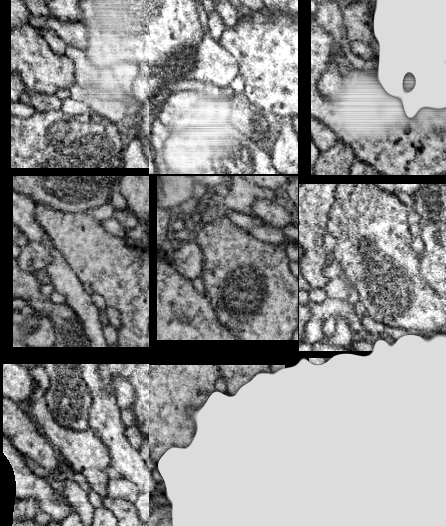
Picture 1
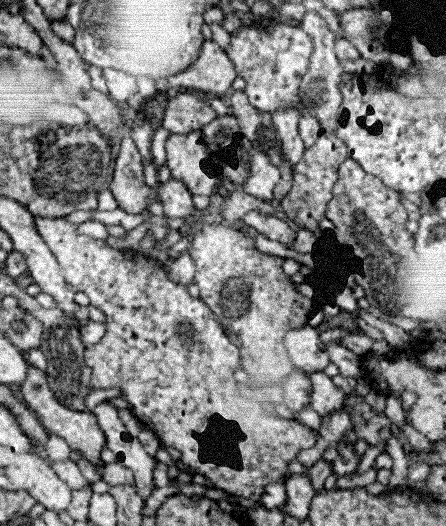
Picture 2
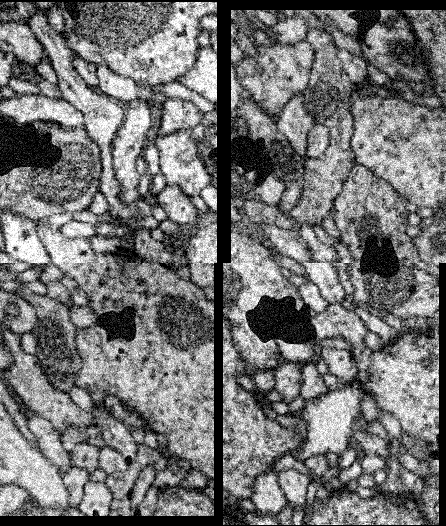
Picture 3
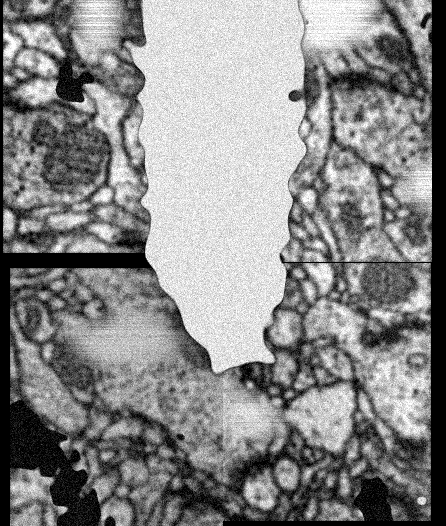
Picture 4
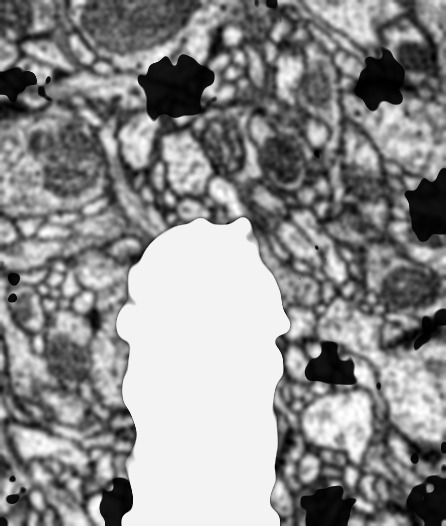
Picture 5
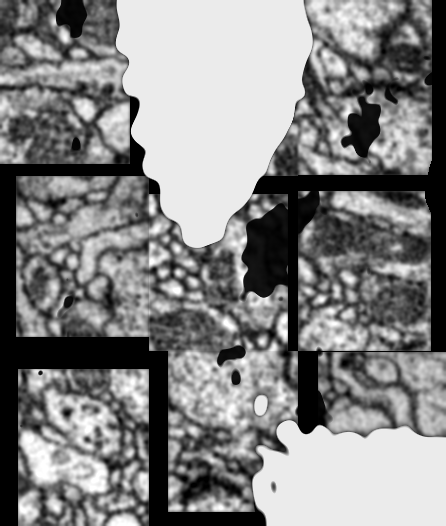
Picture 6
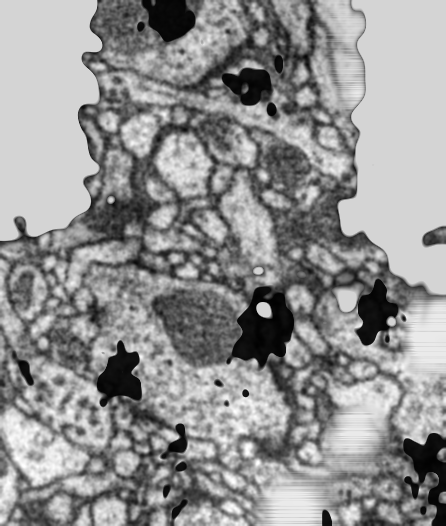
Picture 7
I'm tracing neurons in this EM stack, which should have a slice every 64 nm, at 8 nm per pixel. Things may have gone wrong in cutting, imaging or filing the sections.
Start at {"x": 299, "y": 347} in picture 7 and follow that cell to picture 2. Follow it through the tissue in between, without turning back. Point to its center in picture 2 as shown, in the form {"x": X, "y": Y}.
{"x": 297, "y": 387}

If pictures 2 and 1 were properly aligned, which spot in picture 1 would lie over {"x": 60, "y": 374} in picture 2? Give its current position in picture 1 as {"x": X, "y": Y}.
{"x": 62, "y": 387}

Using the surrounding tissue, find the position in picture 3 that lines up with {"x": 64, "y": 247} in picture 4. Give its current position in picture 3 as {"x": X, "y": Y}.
{"x": 56, "y": 258}

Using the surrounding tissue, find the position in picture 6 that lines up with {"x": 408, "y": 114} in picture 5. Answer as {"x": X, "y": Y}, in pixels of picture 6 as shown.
{"x": 393, "y": 113}

